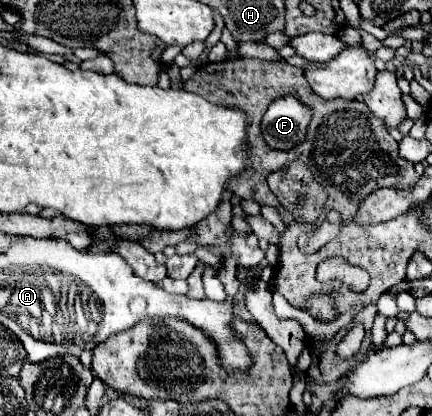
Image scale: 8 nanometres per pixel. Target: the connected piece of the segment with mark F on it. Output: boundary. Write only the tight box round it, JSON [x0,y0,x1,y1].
[262,96,310,150]

